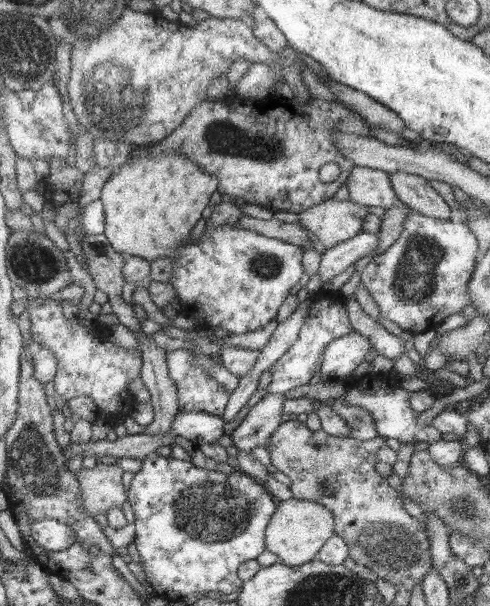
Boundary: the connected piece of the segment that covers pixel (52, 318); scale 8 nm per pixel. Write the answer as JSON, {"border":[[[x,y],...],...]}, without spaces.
{"border":[[[33,298],[27,311],[30,315],[30,333],[35,341],[37,348],[44,348],[57,358],[58,367],[54,377],[54,391],[60,402],[73,399],[73,397],[89,397],[93,399],[100,415],[103,415],[107,422],[116,424],[117,417],[126,418],[130,415],[134,408],[135,398],[129,390],[129,384],[140,377],[142,373],[142,354],[139,350],[130,350],[115,341],[109,341],[107,337],[103,337],[105,333],[101,333],[97,327],[93,327],[93,331],[89,327],[85,327],[79,323],[79,320],[67,319],[63,316],[61,304],[57,300],[51,298]]]}

